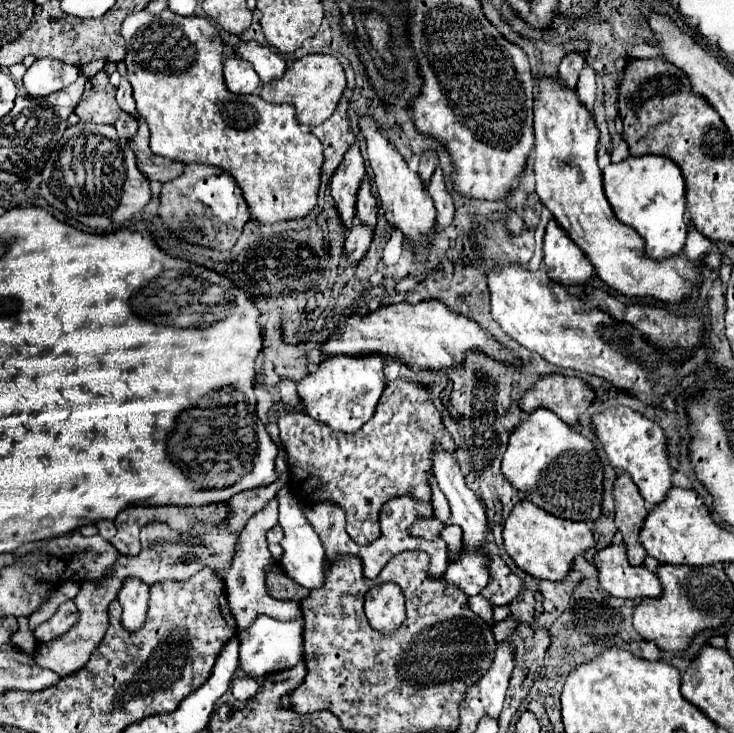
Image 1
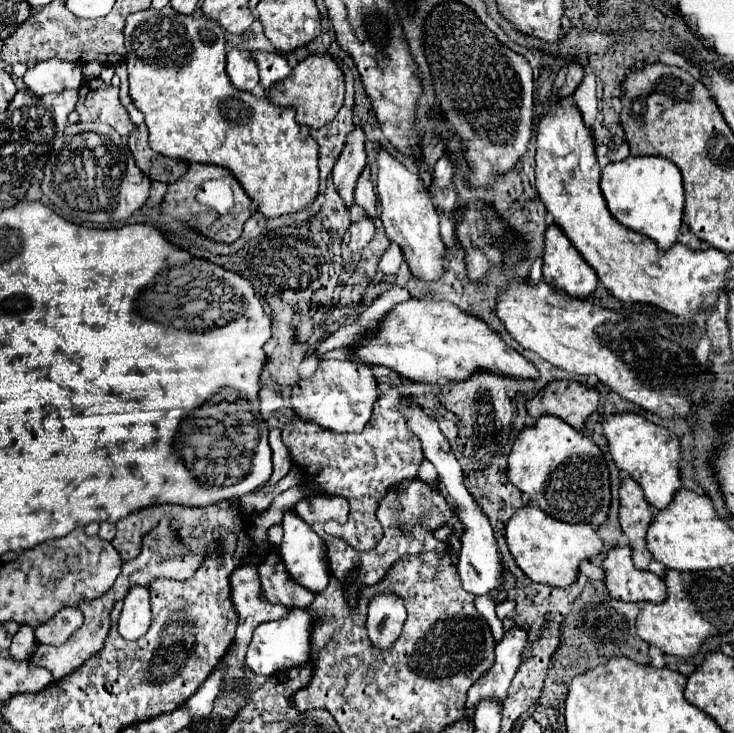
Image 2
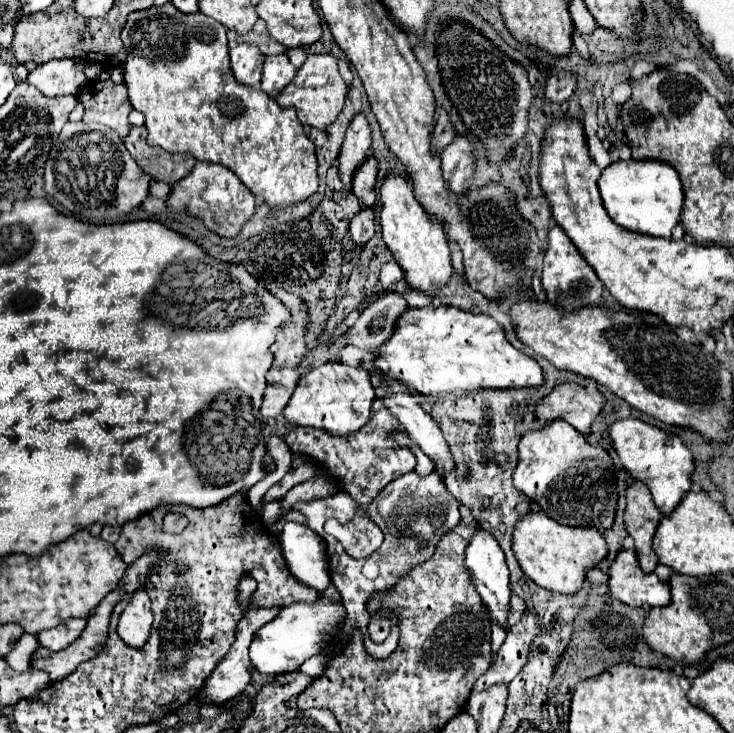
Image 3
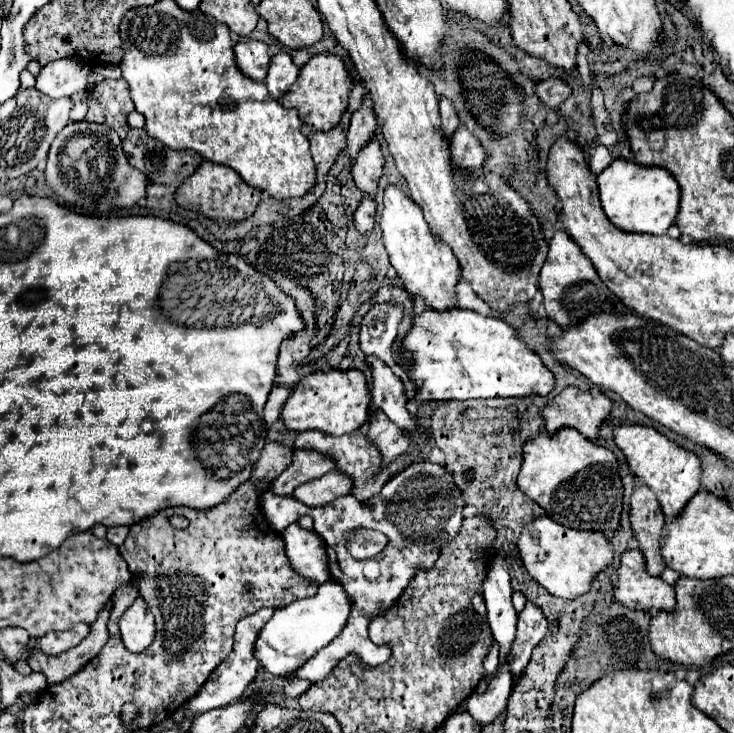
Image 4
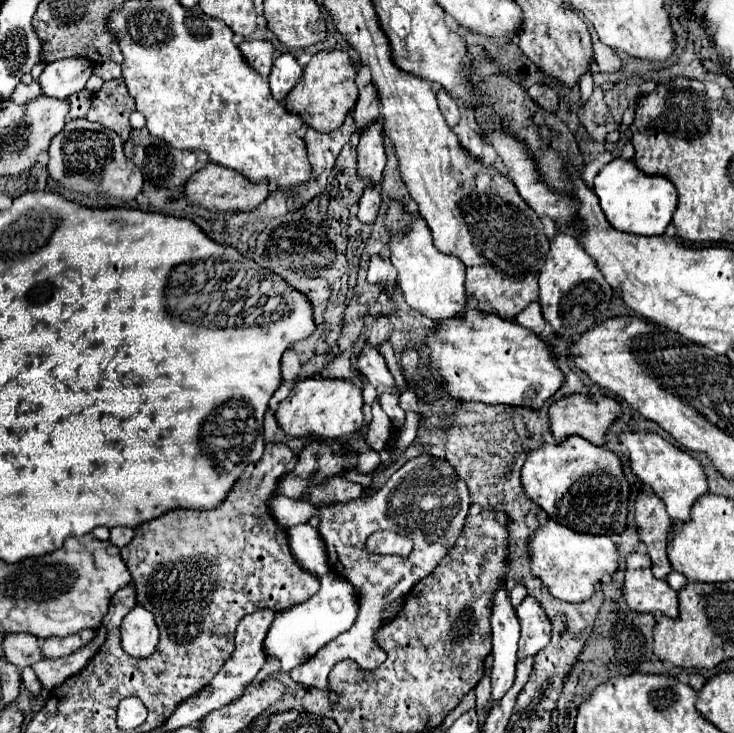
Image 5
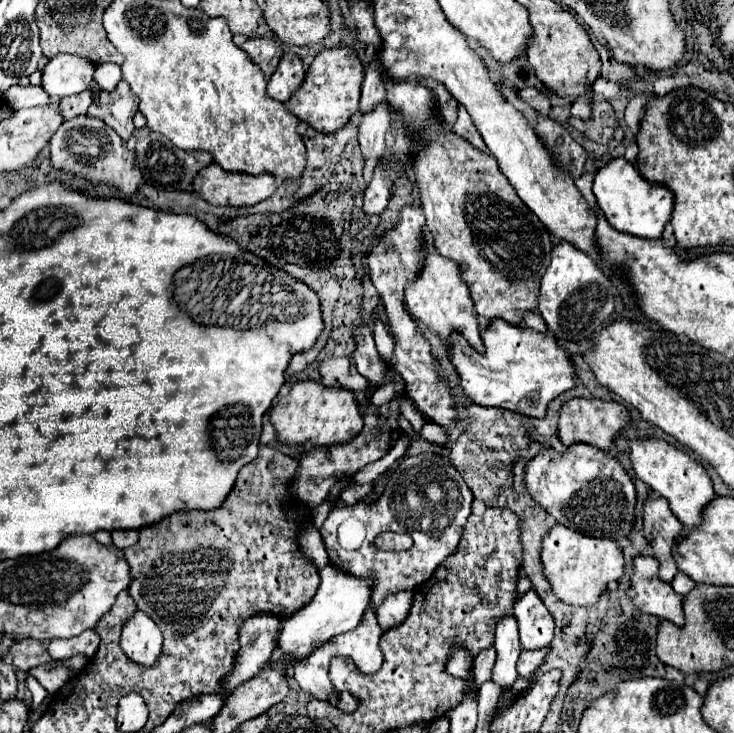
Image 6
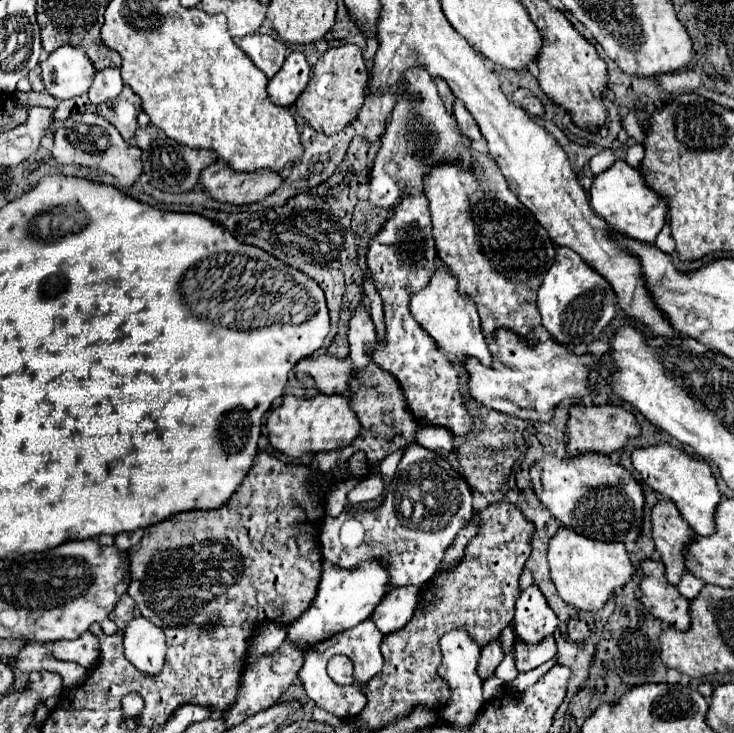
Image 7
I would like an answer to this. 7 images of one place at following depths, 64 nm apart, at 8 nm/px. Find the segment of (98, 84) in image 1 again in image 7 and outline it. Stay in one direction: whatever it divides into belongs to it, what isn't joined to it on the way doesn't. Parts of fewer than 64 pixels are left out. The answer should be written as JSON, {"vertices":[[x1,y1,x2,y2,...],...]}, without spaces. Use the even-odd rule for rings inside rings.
{"vertices":[[124,86,122,94,114,100,108,100,96,108,100,116,104,116,108,122,112,122,118,132,124,136,124,140,132,140,138,124,136,118,142,112,140,108,140,96,136,96,128,86]]}

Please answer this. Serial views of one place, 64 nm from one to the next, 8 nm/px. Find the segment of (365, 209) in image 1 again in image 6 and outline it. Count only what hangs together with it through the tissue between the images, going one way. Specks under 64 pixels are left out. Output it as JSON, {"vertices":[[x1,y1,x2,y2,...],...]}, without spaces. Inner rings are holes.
{"vertices":[[382,100,380,104,376,104,376,108,360,116,358,140,364,158,376,158,376,160,382,158,382,154,386,152,384,136,390,124,392,124,392,110,388,100]]}

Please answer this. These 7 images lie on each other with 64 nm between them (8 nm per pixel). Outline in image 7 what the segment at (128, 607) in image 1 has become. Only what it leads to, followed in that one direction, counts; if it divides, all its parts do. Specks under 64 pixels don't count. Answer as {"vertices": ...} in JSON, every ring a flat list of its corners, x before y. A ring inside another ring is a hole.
{"vertices":[[136,616,124,632,126,658,148,676,160,674,166,658,164,632,150,620]]}

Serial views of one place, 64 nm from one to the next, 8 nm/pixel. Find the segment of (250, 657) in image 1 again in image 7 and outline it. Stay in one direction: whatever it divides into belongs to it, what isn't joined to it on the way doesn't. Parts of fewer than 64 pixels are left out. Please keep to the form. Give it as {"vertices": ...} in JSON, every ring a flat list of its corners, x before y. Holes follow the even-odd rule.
{"vertices":[[378,560,360,562,358,566,350,570,342,570,340,566,324,562,318,594,312,600,310,608,288,626,288,638,294,644,300,644,300,648,308,650,312,644,318,644,320,640,326,640,328,636,354,628,356,624,372,616,376,606,382,602,382,598,390,590,388,584,390,584,390,576]]}

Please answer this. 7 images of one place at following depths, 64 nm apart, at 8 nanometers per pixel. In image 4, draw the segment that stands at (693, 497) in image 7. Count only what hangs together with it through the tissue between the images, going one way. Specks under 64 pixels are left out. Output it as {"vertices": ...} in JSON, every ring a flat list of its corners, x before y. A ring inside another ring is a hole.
{"vertices":[[618,426,614,428,614,442,626,454,628,466,634,476,642,478,658,496,662,512,668,518,680,516,688,500,702,488,702,470,700,460,694,452,680,448,676,442,670,442,664,434,658,434,650,426]]}

